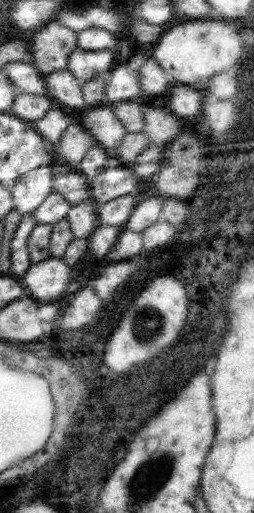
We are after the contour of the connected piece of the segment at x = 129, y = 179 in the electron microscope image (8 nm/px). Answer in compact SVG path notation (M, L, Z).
M112 161L89 180L91 200L97 205L122 195L138 194L138 179L131 167Z

